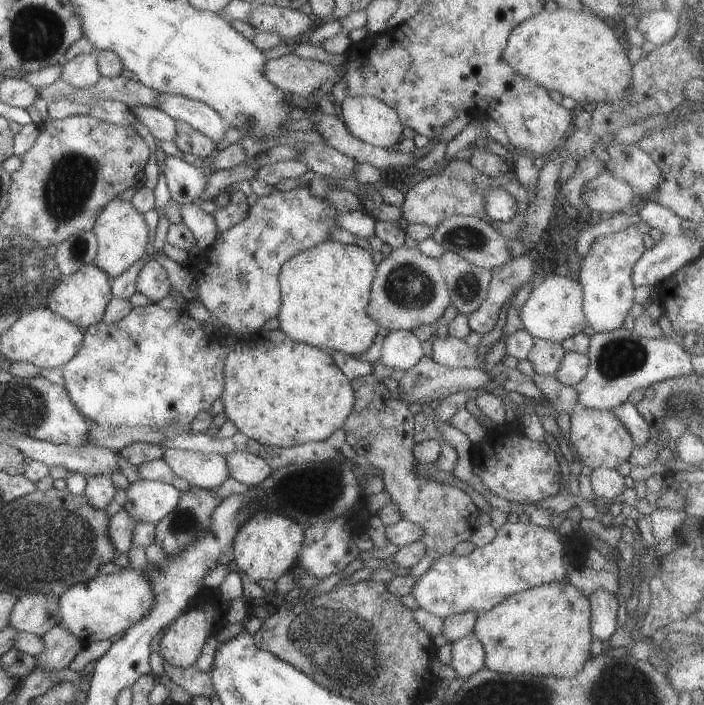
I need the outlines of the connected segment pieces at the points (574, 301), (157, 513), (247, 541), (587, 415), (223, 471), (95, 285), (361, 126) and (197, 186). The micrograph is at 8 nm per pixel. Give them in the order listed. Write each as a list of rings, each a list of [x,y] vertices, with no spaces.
[[[547,274],[532,288],[529,298],[519,310],[519,318],[523,329],[535,339],[560,343],[564,338],[581,333],[587,325],[582,311],[582,286],[569,276]]]
[[[138,479],[129,483],[122,509],[137,523],[156,523],[175,508],[181,492],[169,483]]]
[[[262,510],[253,513],[232,540],[235,566],[257,583],[260,578],[276,581],[289,568],[297,566],[299,549],[302,547],[303,529],[291,517],[275,511]]]
[[[576,406],[569,416],[568,444],[580,456],[580,460],[585,466],[589,466],[592,470],[597,467],[614,468],[619,463],[627,460],[635,444],[629,431],[620,423],[620,420],[617,420],[612,411]]]
[[[164,449],[161,459],[175,477],[185,478],[191,487],[213,489],[229,477],[225,459],[217,453]]]
[[[93,263],[80,266],[74,273],[60,274],[58,281],[47,295],[46,306],[83,331],[88,326],[99,322],[106,304],[111,300],[110,282],[107,279],[110,279],[108,274],[97,268]]]
[[[347,95],[339,110],[345,128],[356,139],[382,149],[400,142],[403,126],[389,104],[371,95]]]
[[[171,155],[163,156],[157,170],[161,170],[166,178],[170,198],[177,206],[198,200],[208,177],[202,172],[202,167],[194,168],[181,158]]]

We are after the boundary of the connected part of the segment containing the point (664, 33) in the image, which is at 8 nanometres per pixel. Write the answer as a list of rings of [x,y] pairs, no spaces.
[[[665,8],[660,11],[643,12],[637,19],[636,29],[644,40],[652,42],[656,47],[671,40],[678,27],[677,15]]]

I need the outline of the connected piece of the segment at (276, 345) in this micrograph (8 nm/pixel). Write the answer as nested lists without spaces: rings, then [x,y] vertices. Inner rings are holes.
[[[279,328],[272,331],[260,329],[251,334],[243,336],[238,335],[226,348],[227,353],[223,367],[224,385],[220,394],[223,406],[222,412],[225,414],[226,418],[235,425],[235,428],[237,428],[240,433],[243,433],[250,439],[256,440],[264,445],[273,445],[283,448],[302,445],[309,441],[325,441],[334,430],[341,428],[347,415],[351,412],[352,404],[354,403],[354,394],[350,385],[350,380],[339,371],[339,368],[333,363],[333,360],[327,355],[326,351],[311,346],[310,344],[293,340]]]

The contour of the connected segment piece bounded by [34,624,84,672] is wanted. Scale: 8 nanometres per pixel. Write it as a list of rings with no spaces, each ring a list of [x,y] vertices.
[[[59,624],[50,628],[41,638],[44,642],[43,650],[34,656],[35,665],[51,672],[69,666],[69,662],[79,650],[84,648],[84,642],[72,635],[65,627]]]

